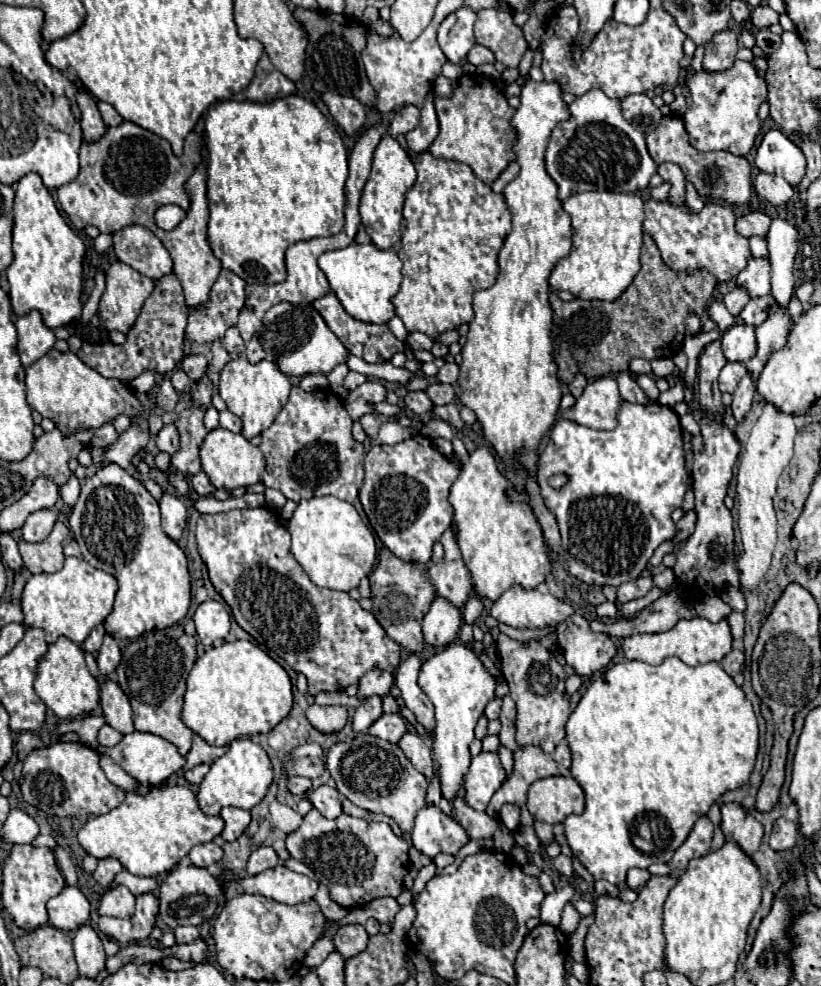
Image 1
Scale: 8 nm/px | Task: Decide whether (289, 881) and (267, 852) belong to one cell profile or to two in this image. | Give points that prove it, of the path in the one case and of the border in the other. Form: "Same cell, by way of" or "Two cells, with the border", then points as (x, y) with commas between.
Two cells, with the border (246, 875), (256, 876), (258, 875), (258, 873), (263, 873), (264, 871), (266, 871), (266, 869), (272, 869), (272, 867), (280, 865), (281, 862)

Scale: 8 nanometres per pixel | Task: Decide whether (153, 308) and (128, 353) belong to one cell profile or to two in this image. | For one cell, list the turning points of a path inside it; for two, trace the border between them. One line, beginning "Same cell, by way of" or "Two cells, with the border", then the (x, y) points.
Same cell, by way of (130, 344)

